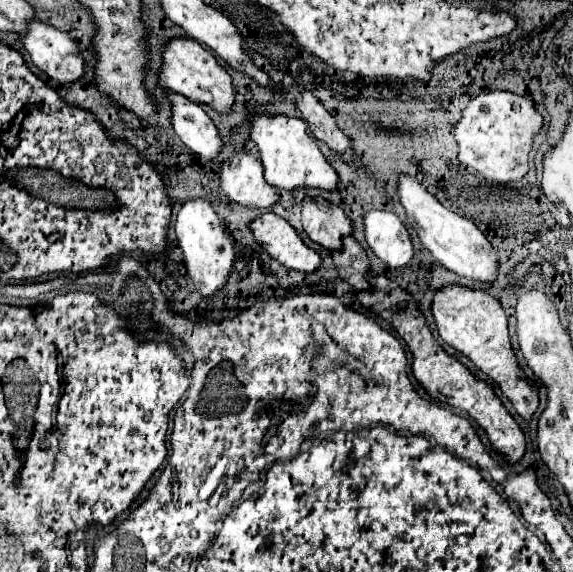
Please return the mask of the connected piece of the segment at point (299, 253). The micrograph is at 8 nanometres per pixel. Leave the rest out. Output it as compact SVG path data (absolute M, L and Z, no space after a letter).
M267 212L249 222L249 230L255 236L255 242L283 266L313 272L319 268L319 254L305 246L297 234L297 230L281 216Z

